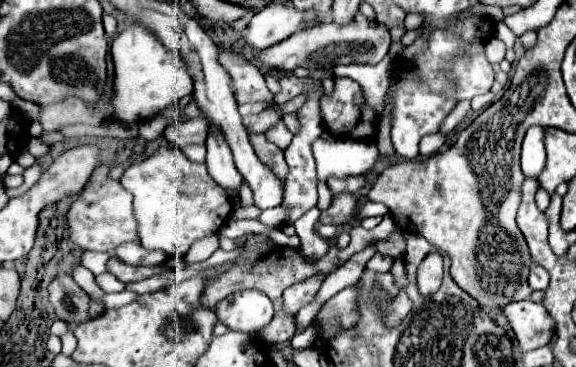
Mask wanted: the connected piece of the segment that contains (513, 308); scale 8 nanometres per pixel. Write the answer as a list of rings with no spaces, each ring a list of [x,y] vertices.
[[[530,299],[516,301],[504,305],[502,313],[516,333],[516,341],[522,351],[532,351],[550,343],[554,335],[554,319],[540,303]]]

